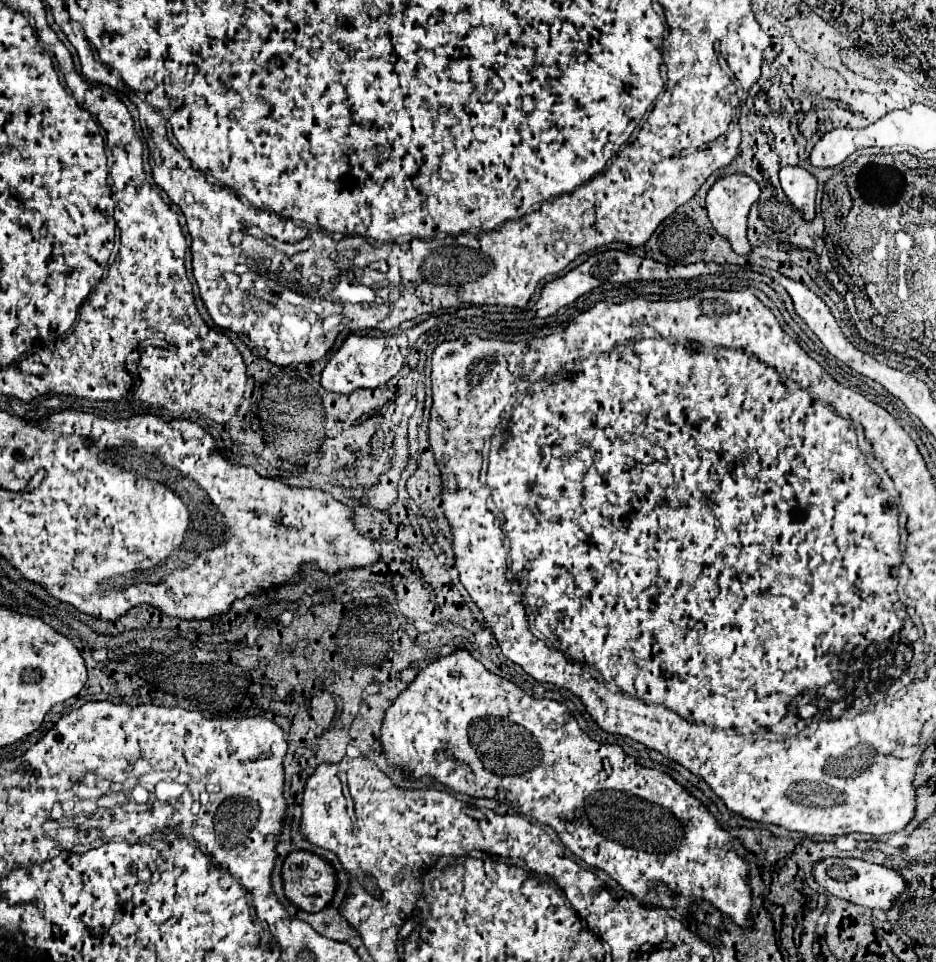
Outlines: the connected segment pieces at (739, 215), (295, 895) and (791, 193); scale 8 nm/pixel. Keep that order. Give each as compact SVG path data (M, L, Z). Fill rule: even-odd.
M732 174L732 176L724 176L724 178L716 180L716 184L710 188L710 192L706 196L708 218L710 218L716 234L726 238L736 254L748 254L752 250L752 246L746 238L746 230L748 230L746 220L748 220L750 206L758 200L758 196L760 196L758 184L744 174Z
M294 850L286 856L282 864L282 882L284 882L284 894L286 898L304 912L320 912L328 906L328 902L334 896L336 890L336 874L334 868L322 860L320 856L304 850Z
M784 166L780 170L780 184L788 200L802 212L802 218L806 222L812 222L816 200L816 178L808 170Z

